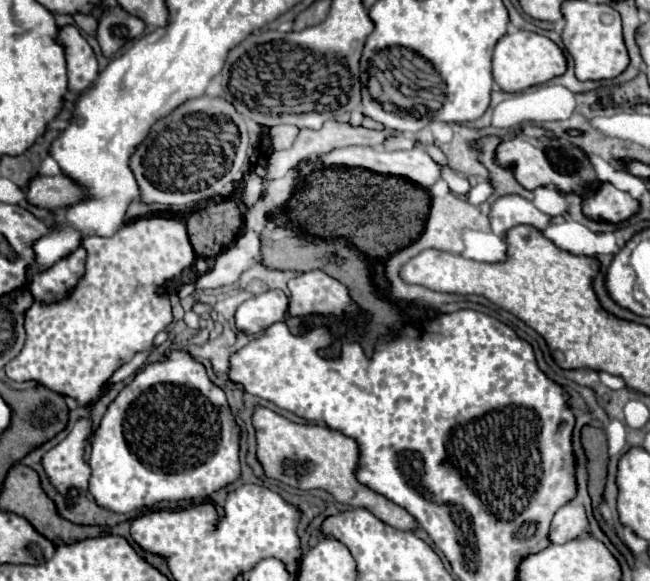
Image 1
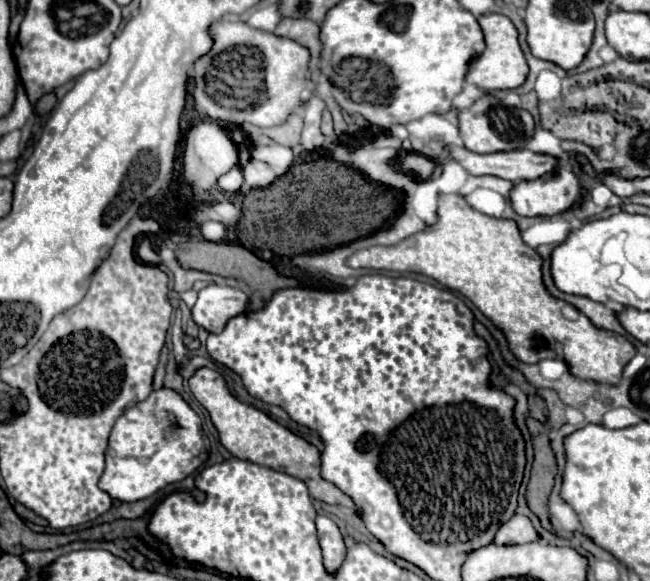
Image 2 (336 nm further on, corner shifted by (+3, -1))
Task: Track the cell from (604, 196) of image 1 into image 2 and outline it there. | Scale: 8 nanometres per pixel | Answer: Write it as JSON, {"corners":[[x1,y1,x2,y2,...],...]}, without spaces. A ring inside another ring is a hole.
{"corners":[[557,166,537,180,515,182,509,192,509,202,519,216,555,216,571,208,579,196,579,178,569,168]]}

